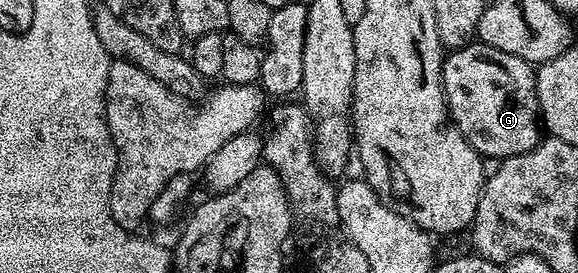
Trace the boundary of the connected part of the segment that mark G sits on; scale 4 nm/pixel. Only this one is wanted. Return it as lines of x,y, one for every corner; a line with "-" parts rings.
479,42
449,51
442,60
446,112
481,157
526,154
542,139
533,65

